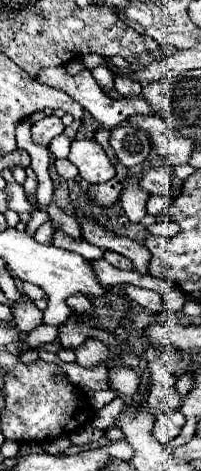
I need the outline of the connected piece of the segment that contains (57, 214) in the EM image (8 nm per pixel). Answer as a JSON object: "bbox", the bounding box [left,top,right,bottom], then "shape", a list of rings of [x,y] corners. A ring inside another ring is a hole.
{"bbox":[47,201,82,239],"shape":[[[53,201],[49,203],[47,213],[49,213],[49,217],[53,219],[53,221],[56,221],[60,225],[59,229],[61,229],[61,231],[75,239],[82,238],[77,219],[64,213],[61,209],[59,209],[59,207],[57,207],[57,205],[55,205],[55,203],[53,203]]]}

